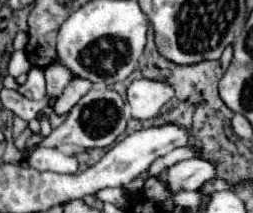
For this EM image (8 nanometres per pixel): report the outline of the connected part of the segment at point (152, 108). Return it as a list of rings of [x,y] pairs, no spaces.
[[[138,79],[134,83],[130,83],[128,87],[128,105],[130,105],[130,113],[134,119],[150,119],[156,117],[158,111],[162,109],[162,105],[166,101],[170,101],[170,97],[174,95],[174,91],[170,89],[170,85],[162,85],[160,81],[146,81],[146,79]]]

